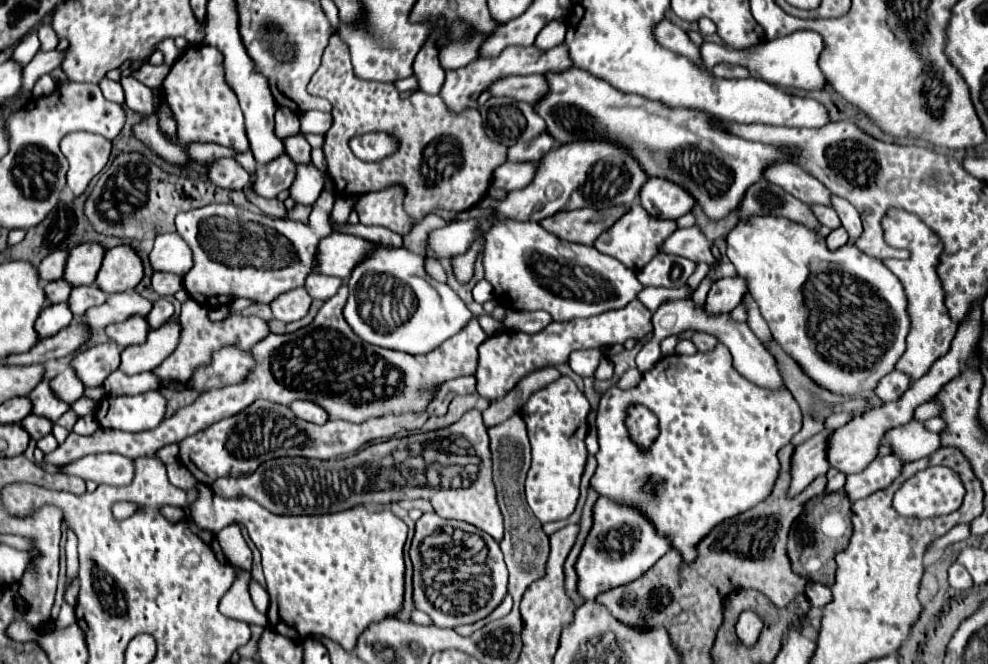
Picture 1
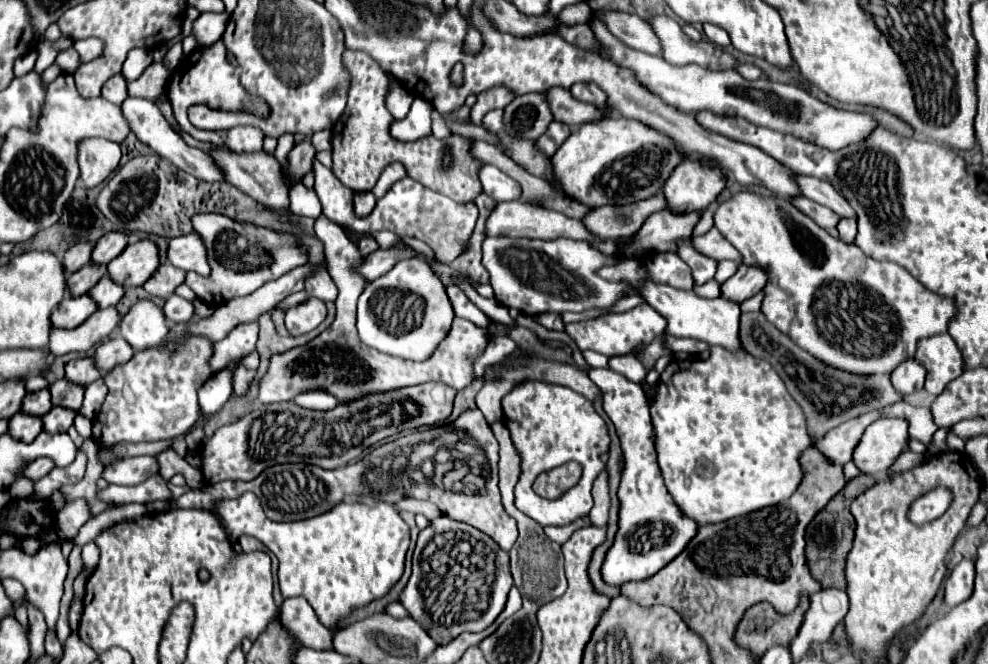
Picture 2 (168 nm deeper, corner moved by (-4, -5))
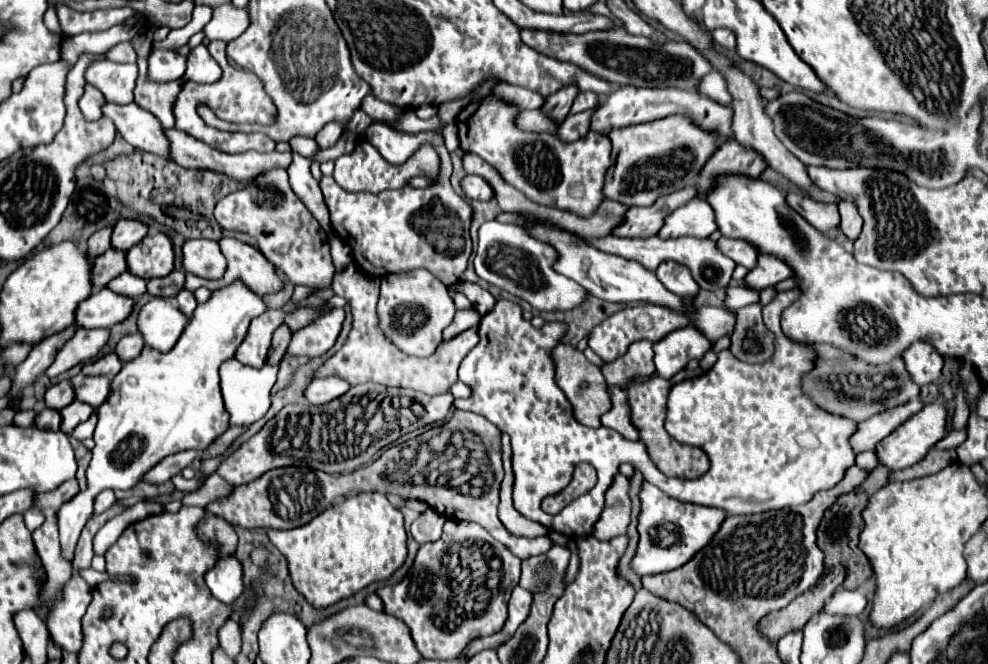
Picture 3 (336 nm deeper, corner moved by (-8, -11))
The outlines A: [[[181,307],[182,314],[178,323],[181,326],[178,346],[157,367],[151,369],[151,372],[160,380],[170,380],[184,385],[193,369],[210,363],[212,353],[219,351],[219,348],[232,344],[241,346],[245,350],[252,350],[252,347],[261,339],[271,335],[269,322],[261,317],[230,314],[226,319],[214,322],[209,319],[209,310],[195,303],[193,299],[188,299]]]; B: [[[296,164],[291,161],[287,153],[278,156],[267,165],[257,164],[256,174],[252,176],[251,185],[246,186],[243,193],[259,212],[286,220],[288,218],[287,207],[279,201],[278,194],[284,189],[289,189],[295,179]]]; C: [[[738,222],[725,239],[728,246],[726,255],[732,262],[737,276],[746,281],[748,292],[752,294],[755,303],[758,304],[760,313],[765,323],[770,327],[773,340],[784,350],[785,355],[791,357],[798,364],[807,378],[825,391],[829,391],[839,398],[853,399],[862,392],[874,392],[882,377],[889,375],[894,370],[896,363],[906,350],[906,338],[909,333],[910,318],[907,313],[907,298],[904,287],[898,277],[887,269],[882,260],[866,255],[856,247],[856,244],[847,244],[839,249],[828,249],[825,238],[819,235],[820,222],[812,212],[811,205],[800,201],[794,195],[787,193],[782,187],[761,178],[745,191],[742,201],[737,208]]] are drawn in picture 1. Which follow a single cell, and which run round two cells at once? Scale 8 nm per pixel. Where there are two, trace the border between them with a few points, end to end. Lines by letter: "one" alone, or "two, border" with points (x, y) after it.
A: one
B: two, border (250, 185), (257, 196), (275, 198)
C: two, border (738, 221), (756, 215), (771, 215), (788, 218), (816, 231)

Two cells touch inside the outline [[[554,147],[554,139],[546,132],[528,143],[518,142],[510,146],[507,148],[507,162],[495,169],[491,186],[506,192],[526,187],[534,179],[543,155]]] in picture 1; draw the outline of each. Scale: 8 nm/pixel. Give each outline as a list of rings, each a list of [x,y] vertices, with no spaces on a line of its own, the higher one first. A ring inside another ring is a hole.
[[[546,132],[528,143],[518,142],[507,148],[507,162],[540,162],[548,151],[556,147],[554,139]]]
[[[504,162],[495,169],[491,186],[506,192],[524,188],[534,179],[538,165],[539,162]]]

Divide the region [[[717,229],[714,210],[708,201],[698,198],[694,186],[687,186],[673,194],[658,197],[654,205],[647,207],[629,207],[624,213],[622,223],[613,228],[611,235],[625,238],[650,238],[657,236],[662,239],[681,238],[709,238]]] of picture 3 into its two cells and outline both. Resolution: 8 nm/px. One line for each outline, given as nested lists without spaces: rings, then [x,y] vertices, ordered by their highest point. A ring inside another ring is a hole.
[[[687,186],[677,190],[673,194],[665,194],[665,197],[658,197],[654,205],[647,207],[629,207],[624,213],[622,223],[613,228],[611,235],[625,238],[650,238],[657,236],[664,224],[664,219],[681,208],[690,200],[697,197],[694,186]]]
[[[695,197],[681,208],[676,208],[664,219],[658,237],[662,239],[683,236],[709,238],[716,229],[714,210],[708,205],[707,200]]]

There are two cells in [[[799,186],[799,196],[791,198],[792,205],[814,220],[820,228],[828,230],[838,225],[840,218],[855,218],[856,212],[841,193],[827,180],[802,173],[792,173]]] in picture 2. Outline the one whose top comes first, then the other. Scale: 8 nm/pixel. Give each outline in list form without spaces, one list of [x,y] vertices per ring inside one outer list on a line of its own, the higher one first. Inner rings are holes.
[[[792,173],[792,179],[799,186],[799,193],[807,199],[830,208],[841,218],[855,218],[856,212],[850,203],[841,193],[837,192],[827,180],[822,180],[815,176],[807,176],[802,173]]]
[[[799,194],[799,196],[793,196],[791,198],[792,205],[798,208],[800,212],[809,216],[811,220],[814,220],[820,228],[828,230],[838,225],[840,216],[830,210],[830,208],[823,207],[822,205],[809,200],[806,196]]]

